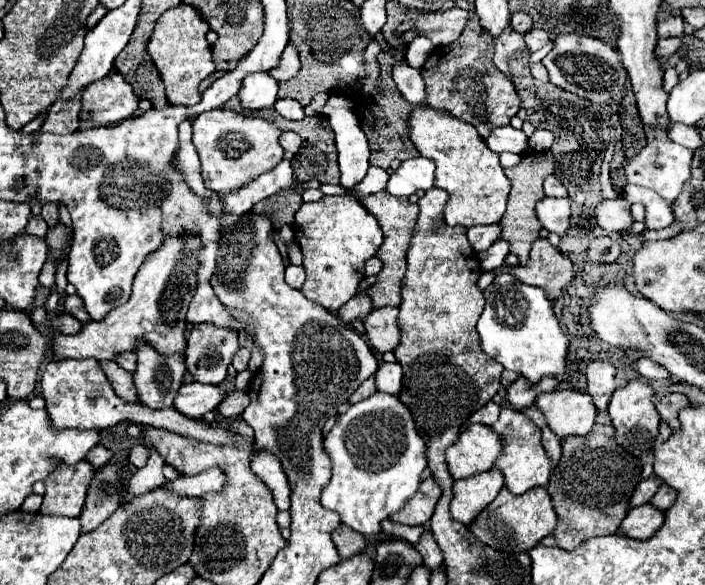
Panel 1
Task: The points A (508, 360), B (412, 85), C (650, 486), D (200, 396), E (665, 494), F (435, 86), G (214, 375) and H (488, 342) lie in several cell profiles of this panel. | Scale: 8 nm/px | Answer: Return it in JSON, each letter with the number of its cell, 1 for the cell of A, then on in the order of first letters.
{"A":1,"B":2,"C":3,"D":4,"E":5,"F":6,"G":7,"H":1}

